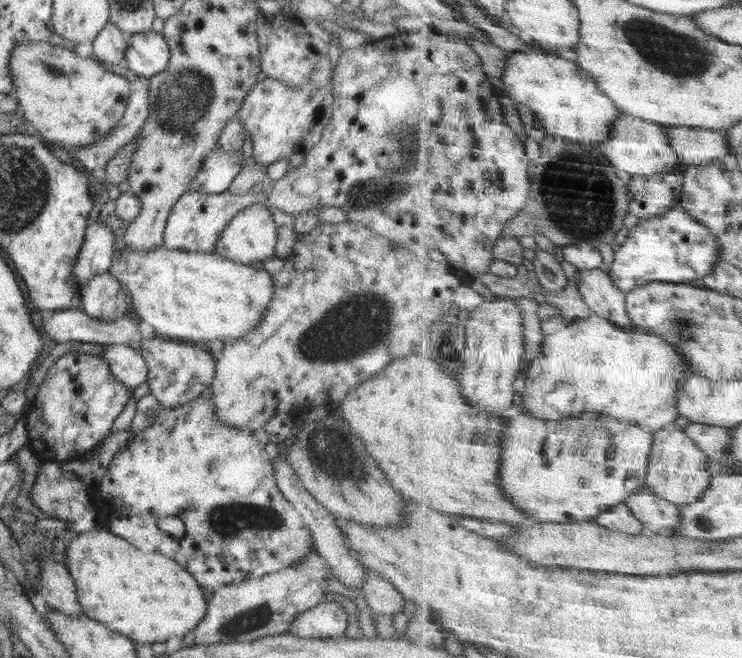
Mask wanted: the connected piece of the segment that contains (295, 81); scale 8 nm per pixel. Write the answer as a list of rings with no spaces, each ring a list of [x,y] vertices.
[[[261,13],[257,18],[257,39],[260,47],[260,68],[267,78],[275,78],[286,86],[303,86],[311,81],[316,63],[327,56],[333,34],[317,19],[308,20],[297,13]]]

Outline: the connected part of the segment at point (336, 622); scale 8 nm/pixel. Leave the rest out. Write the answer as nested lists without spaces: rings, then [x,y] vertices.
[[[323,600],[301,612],[286,633],[303,639],[344,637],[348,624],[347,614],[340,603]]]

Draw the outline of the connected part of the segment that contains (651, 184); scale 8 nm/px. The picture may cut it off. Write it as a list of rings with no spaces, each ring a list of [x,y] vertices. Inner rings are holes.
[[[684,168],[666,174],[631,176],[630,211],[640,219],[670,212],[683,199],[686,173]]]

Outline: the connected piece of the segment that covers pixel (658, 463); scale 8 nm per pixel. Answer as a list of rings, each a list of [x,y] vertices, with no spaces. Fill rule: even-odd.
[[[672,423],[667,428],[656,433],[656,443],[649,466],[647,484],[654,492],[673,503],[680,505],[694,504],[711,487],[714,475],[711,473],[710,468],[711,456],[699,447],[699,444],[686,433],[685,428],[677,426],[676,423]]]

